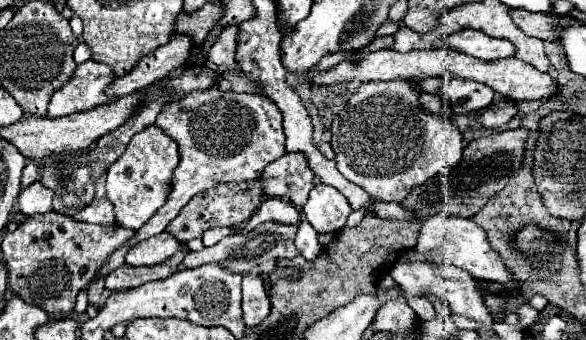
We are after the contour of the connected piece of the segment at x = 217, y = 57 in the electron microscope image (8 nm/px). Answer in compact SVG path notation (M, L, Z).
M232 24L232 26L226 26L218 40L212 44L210 52L208 52L208 58L206 58L206 66L214 72L236 72L240 74L240 66L236 62L236 38L238 38L238 28L240 24Z

